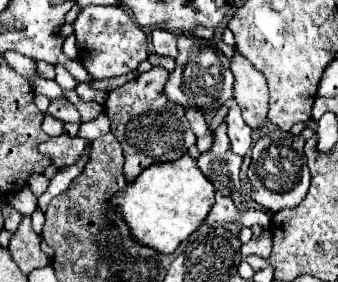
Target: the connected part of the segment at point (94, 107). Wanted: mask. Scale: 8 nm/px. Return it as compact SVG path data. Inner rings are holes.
M64 90L64 96L78 108L80 116L82 116L82 122L88 122L88 120L94 120L100 112L102 112L102 104L98 102L82 102L74 90Z

